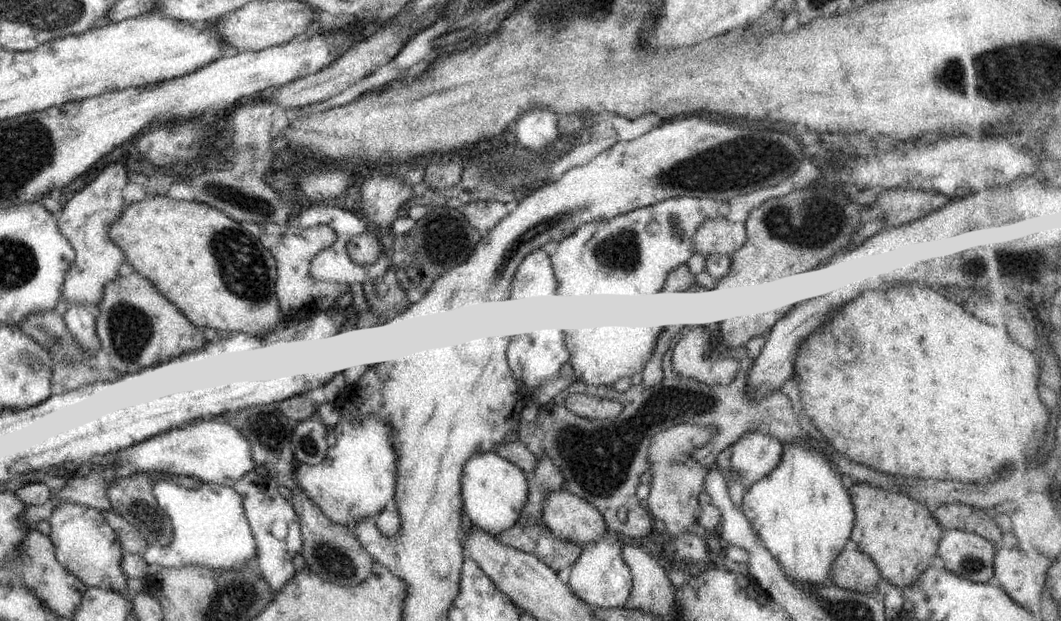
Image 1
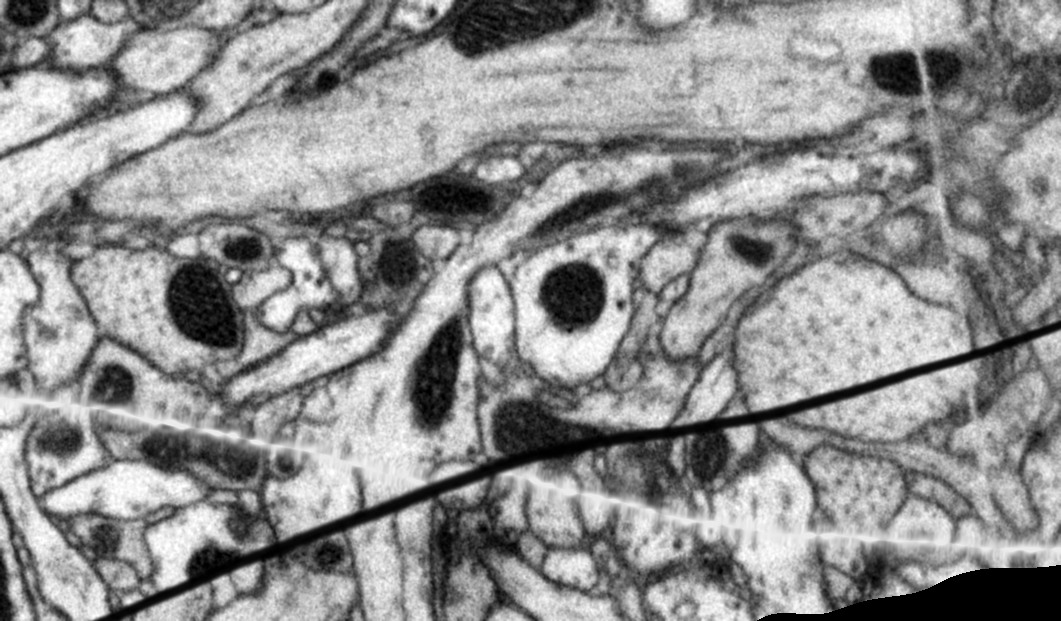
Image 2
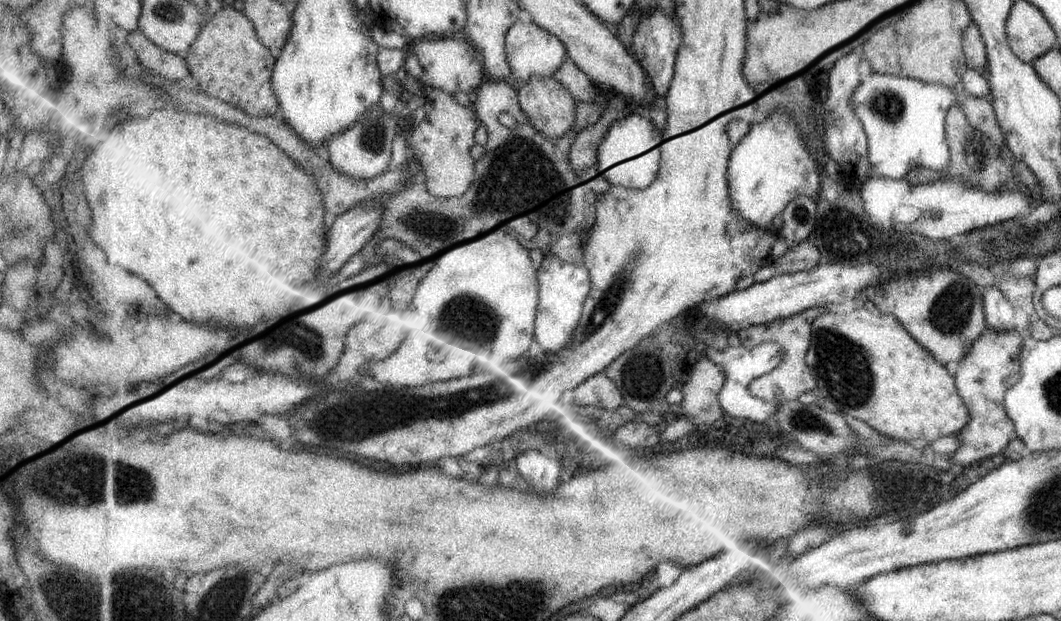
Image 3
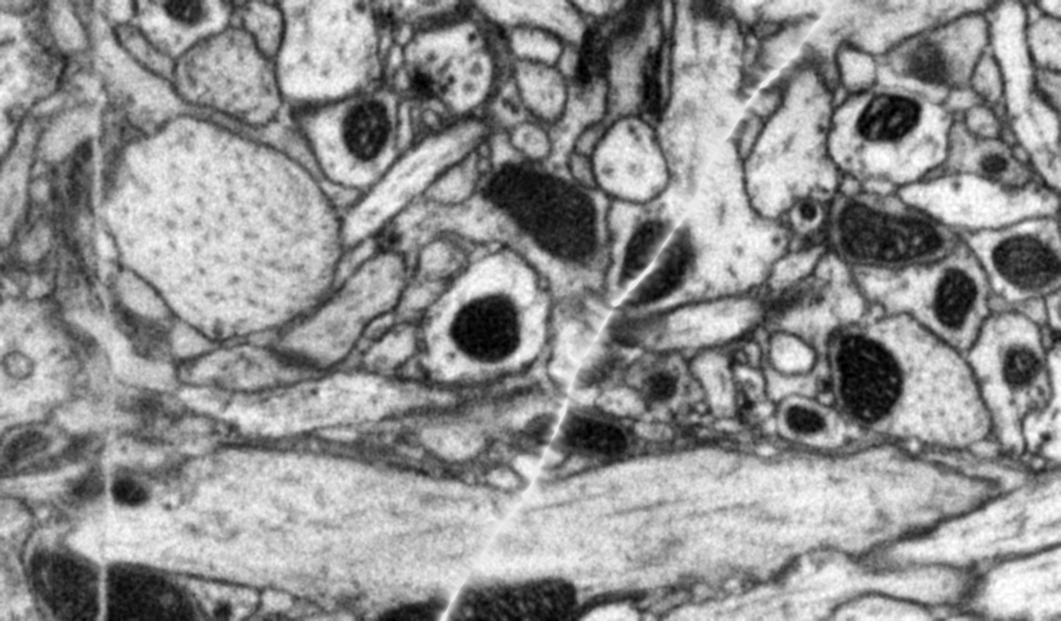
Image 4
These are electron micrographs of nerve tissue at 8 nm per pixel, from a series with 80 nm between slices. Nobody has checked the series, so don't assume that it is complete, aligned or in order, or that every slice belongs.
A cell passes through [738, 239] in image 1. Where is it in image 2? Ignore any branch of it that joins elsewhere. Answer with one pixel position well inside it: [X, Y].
[667, 258]

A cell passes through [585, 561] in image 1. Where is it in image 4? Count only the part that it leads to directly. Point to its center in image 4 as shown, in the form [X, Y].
[530, 44]

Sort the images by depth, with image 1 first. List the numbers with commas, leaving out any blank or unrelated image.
1, 3, 2, 4

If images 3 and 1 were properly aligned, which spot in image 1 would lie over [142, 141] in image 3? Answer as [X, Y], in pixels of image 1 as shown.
[975, 446]

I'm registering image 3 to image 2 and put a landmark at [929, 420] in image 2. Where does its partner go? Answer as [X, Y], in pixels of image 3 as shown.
[146, 125]

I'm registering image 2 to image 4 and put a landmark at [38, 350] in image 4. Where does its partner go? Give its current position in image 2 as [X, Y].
[1018, 207]

